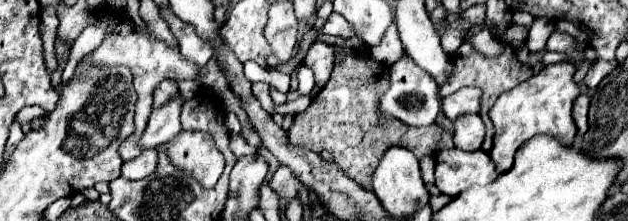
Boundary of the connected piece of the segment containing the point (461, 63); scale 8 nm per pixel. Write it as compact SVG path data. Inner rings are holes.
M508 25L504 29L502 35L498 35L500 43L504 45L504 53L496 59L486 59L480 51L476 51L472 47L472 43L464 41L460 45L460 49L452 55L452 63L454 63L454 69L452 69L452 75L448 77L448 81L440 87L440 97L446 97L446 95L452 95L454 91L466 87L466 85L474 85L474 87L480 87L482 89L482 105L480 105L480 117L486 125L486 137L484 137L484 143L482 143L482 151L490 151L492 149L492 135L494 135L494 127L492 127L492 121L488 117L488 111L490 107L494 105L494 101L504 93L504 91L510 91L514 89L516 85L520 85L522 81L530 79L534 75L534 69L530 65L528 59L522 59L522 53L528 53L526 49L526 35L528 35L528 27L520 27L520 25Z

